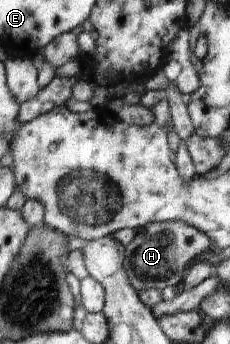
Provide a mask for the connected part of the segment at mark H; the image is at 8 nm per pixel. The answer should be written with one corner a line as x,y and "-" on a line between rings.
182,221
148,223
137,230
132,242
125,246
125,271
130,284
140,292
142,289
160,289
182,285
190,264
212,246
209,238
196,227

